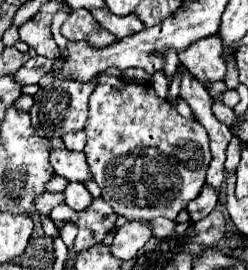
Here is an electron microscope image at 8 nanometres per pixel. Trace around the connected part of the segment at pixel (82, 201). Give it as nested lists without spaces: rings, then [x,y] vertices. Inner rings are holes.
[[[69,182],[63,194],[65,194],[65,204],[73,210],[85,210],[93,202],[93,196],[87,192],[87,188],[77,182]]]

